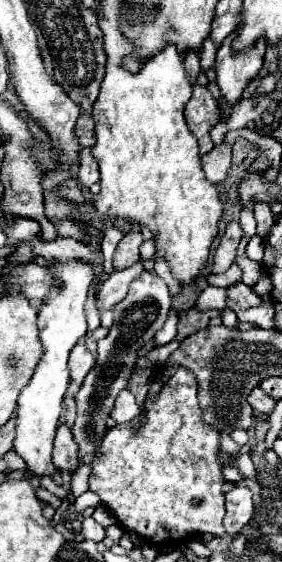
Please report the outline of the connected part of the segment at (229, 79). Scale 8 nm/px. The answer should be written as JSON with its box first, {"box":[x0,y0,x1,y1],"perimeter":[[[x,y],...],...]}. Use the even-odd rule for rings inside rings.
{"box":[216,34,264,114],"perimeter":[[[232,34],[224,38],[216,56],[216,84],[222,94],[222,102],[218,102],[220,114],[226,110],[232,112],[234,106],[242,100],[242,92],[248,82],[260,72],[264,46],[260,50],[248,50],[248,54],[240,54],[240,58],[232,58]]]}

